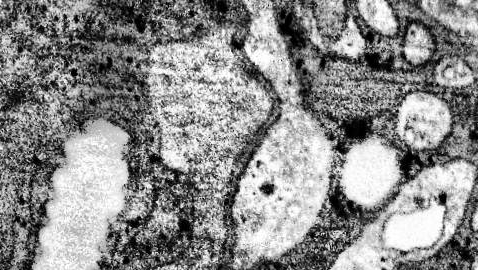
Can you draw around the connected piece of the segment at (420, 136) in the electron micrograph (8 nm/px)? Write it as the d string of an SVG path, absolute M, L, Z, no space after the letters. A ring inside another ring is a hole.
M413 90L413 92L407 92L405 98L401 100L401 104L397 106L395 134L407 148L411 148L415 152L439 148L441 142L451 134L451 126L453 126L451 106L445 100L441 100L437 94Z

